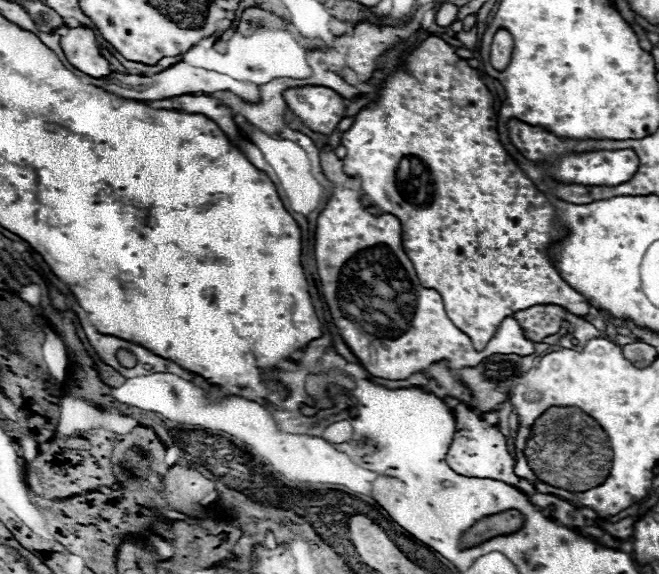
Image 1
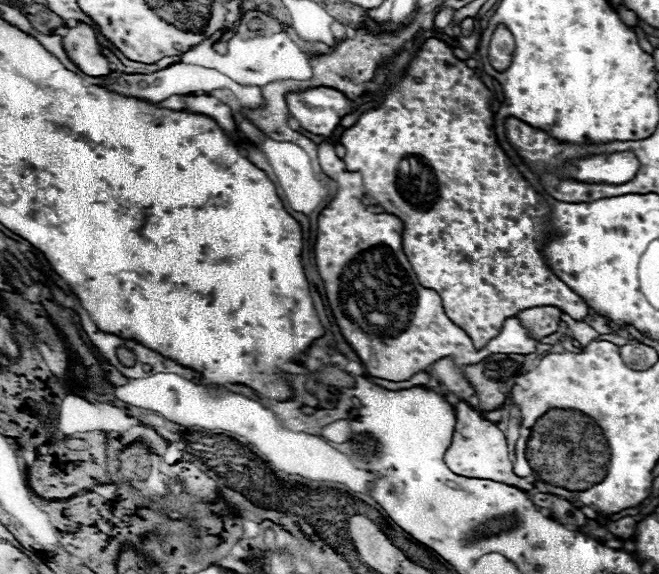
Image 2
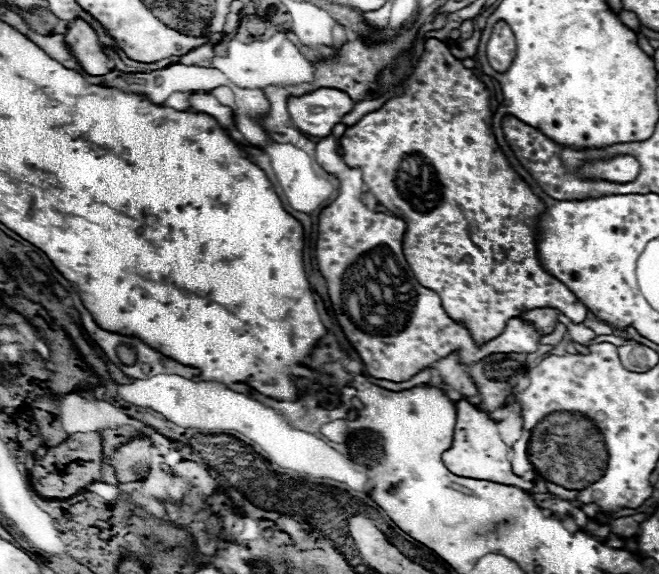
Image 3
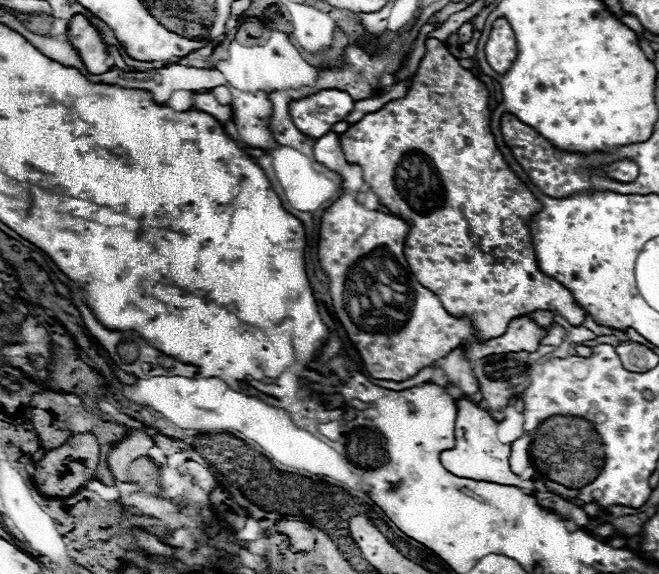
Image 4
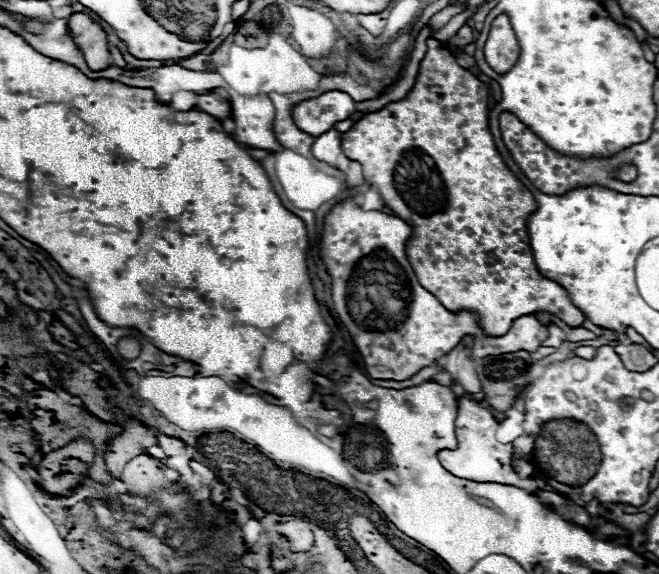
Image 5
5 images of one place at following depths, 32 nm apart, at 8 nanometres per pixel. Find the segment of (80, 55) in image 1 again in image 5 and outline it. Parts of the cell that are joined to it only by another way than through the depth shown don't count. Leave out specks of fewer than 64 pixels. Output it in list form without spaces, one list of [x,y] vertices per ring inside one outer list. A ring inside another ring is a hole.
[[[72,14],[68,18],[68,30],[76,46],[82,50],[84,60],[92,72],[100,72],[112,64],[104,30],[86,14]]]

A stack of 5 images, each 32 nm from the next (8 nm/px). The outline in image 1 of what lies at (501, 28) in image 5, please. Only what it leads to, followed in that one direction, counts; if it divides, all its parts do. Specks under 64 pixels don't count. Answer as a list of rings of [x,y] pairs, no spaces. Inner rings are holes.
[[[498,30],[494,34],[494,40],[492,40],[492,48],[490,48],[490,64],[496,68],[496,70],[504,70],[504,66],[508,66],[510,62],[510,56],[512,56],[512,36],[510,32],[506,30]]]

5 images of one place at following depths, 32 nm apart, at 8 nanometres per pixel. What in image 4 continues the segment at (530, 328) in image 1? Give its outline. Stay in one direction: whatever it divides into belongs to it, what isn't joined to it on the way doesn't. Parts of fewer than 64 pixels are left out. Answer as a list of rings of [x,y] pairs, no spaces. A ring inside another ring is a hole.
[[[534,310],[534,312],[530,312],[530,314],[526,314],[528,318],[532,318],[540,328],[544,328],[546,332],[554,326],[554,316],[556,316],[556,312],[550,312],[550,310]]]

